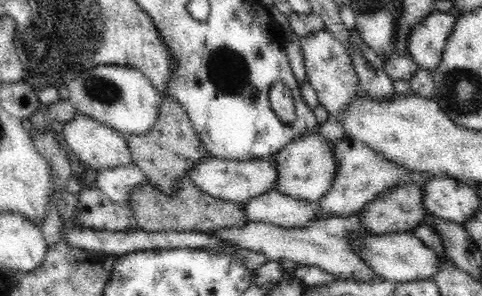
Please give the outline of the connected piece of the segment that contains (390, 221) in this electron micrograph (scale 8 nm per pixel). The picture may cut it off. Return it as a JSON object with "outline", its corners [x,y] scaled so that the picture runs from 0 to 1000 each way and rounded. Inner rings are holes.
{"outline":[[[834,622],[768,682],[739,726],[757,743],[757,764],[776,794],[853,784],[884,750],[873,635],[859,622]]]}

